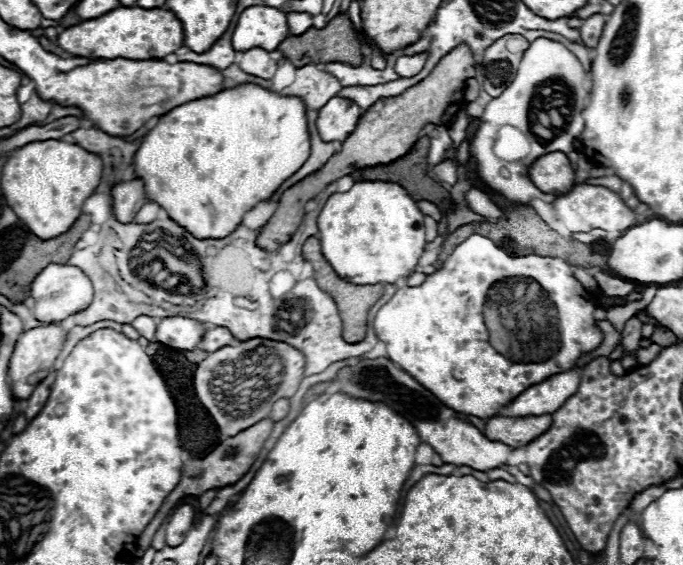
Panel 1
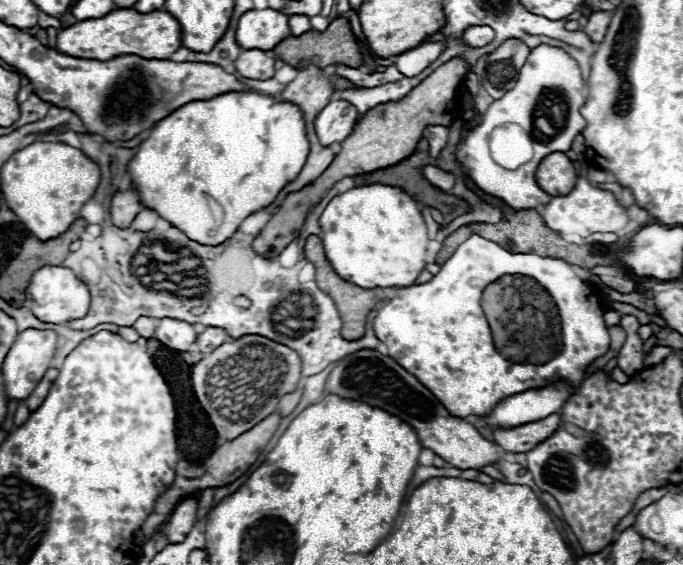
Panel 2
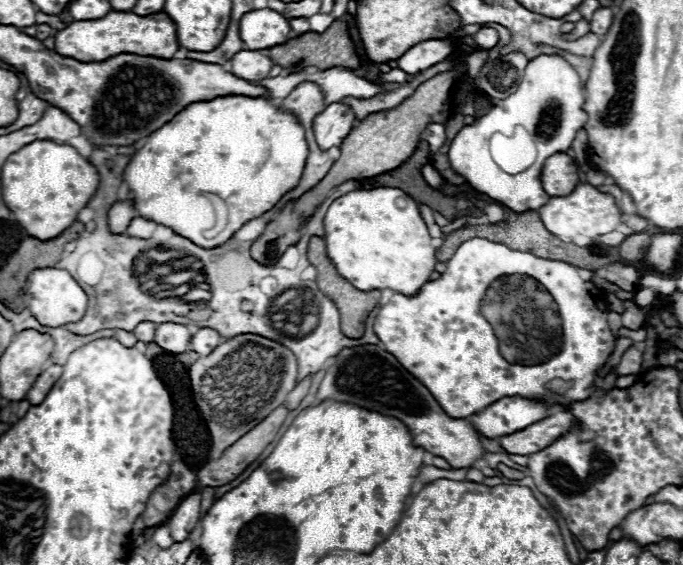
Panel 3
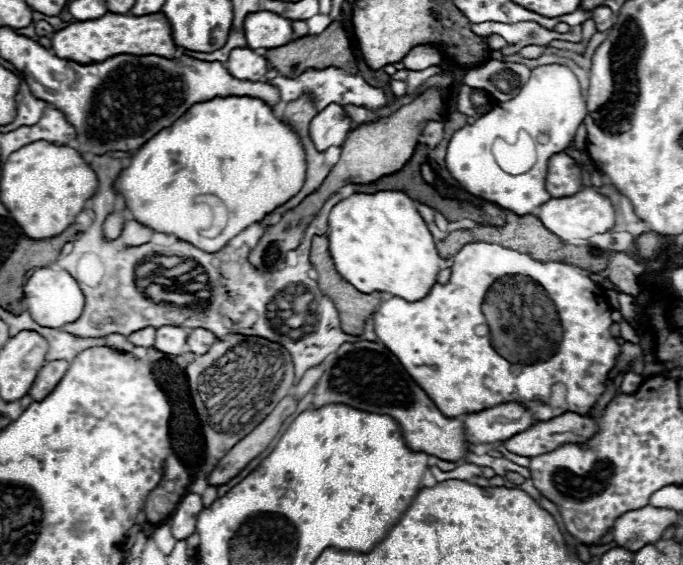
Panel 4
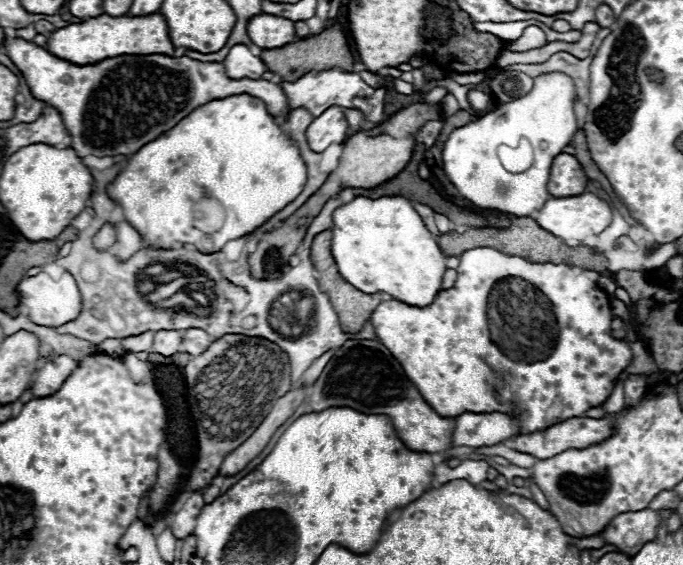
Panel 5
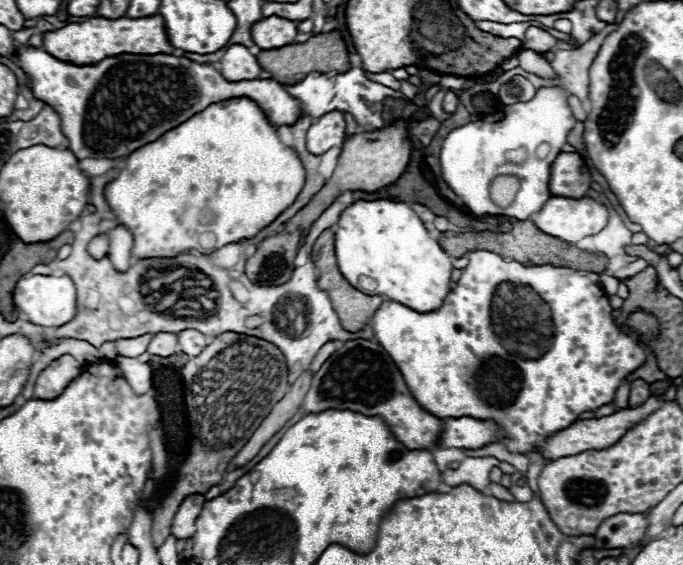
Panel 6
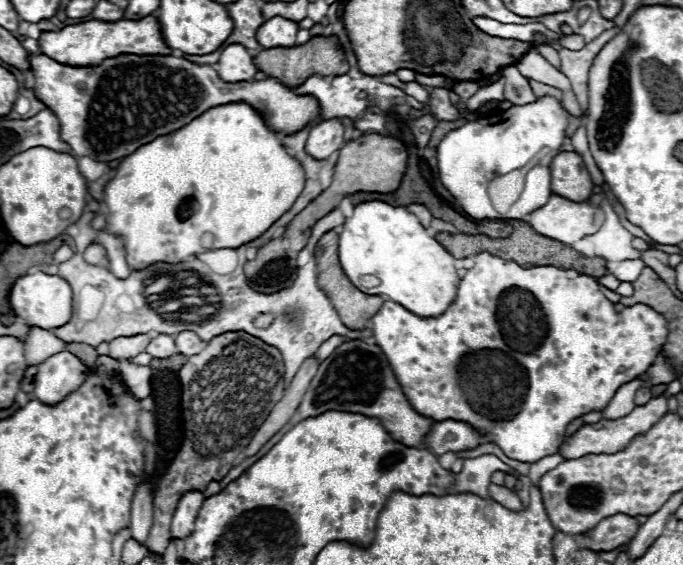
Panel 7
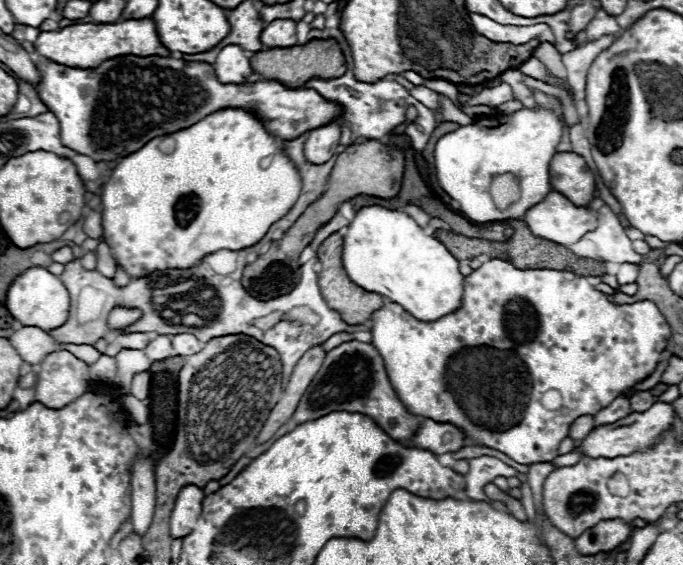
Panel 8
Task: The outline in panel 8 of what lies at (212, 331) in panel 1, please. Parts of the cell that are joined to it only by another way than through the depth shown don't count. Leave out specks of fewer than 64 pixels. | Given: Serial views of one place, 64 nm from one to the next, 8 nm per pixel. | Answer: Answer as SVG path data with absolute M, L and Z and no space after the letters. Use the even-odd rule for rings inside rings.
M176 334L172 336L172 346L174 346L174 354L176 356L190 356L202 350L202 342L198 342L192 334Z

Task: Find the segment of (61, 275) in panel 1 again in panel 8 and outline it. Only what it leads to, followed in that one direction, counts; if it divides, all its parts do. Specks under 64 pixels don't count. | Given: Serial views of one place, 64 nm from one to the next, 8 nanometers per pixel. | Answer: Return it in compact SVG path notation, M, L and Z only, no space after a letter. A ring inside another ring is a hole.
M34 266L22 272L10 284L6 292L6 308L12 314L12 318L18 320L22 326L38 326L48 332L48 330L62 326L62 322L66 322L68 308L70 308L70 296L58 276L50 274L46 268Z

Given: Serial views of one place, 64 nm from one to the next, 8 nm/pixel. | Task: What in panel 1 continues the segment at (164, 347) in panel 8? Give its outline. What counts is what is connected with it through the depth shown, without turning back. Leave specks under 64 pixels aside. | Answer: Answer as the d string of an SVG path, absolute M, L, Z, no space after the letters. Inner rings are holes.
M182 316L162 318L156 328L156 340L178 350L194 350L202 340L204 330L198 322Z

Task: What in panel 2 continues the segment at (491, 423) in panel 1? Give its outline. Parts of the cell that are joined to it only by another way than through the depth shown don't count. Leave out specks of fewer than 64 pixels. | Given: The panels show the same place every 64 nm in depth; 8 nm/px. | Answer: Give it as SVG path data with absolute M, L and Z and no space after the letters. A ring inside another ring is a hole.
M550 414L542 420L516 426L510 430L494 430L494 440L506 452L528 452L550 438L560 428L560 414Z

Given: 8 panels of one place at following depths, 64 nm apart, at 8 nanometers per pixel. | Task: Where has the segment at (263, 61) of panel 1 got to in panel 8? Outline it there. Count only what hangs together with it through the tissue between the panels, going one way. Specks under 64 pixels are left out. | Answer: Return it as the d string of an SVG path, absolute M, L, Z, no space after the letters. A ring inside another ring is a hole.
M228 44L218 52L214 66L214 74L222 84L242 84L250 74L250 60L244 56L244 50L236 44Z

